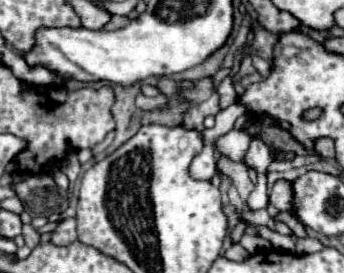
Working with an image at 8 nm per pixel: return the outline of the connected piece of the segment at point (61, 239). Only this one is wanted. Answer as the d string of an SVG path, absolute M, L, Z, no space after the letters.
M67 218L59 222L59 226L51 234L51 242L55 246L69 246L75 240L77 240L77 220L75 218Z

